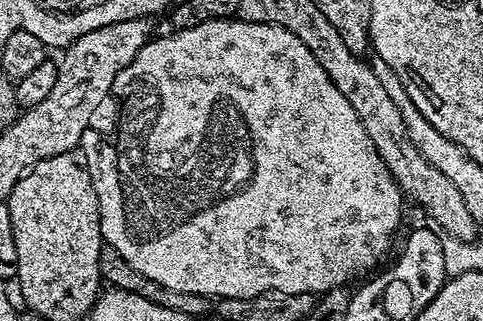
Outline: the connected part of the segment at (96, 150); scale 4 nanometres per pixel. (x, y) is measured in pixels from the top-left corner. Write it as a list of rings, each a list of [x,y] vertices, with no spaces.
[[[246,17],[205,21],[205,25],[172,30],[170,34],[160,39],[148,39],[137,57],[133,57],[133,61],[129,61],[129,65],[125,65],[113,81],[111,89],[114,98],[119,98],[116,143],[106,143],[95,129],[88,129],[83,135],[81,146],[89,165],[93,189],[97,193],[104,244],[117,249],[133,269],[158,285],[178,293],[210,296],[215,301],[248,299],[270,291],[319,297],[338,287],[347,287],[354,275],[366,276],[374,272],[380,266],[378,263],[387,254],[392,254],[391,242],[403,219],[405,196],[389,173],[385,161],[381,161],[357,113],[349,101],[345,101],[345,95],[333,85],[325,69],[321,69],[321,61],[309,53],[309,45],[281,25],[254,24]]]

